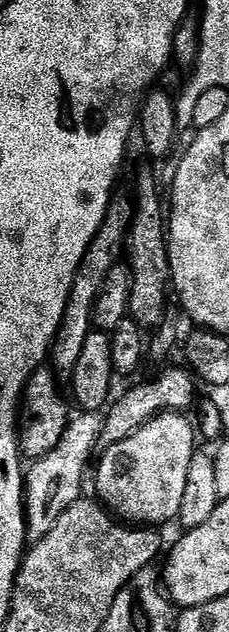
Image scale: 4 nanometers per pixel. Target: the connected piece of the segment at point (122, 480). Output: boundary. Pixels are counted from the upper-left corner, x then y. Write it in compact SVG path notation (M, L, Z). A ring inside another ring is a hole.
M182 413L157 415L152 421L145 423L136 433L132 433L124 441L105 448L101 452L98 463L98 476L94 479L94 487L98 490L97 498L119 520L130 525L145 525L154 529L157 523L174 523L180 513L180 504L184 502L184 485L188 481L188 465L192 465L192 457L196 453L194 447L195 428L190 428L187 416Z

